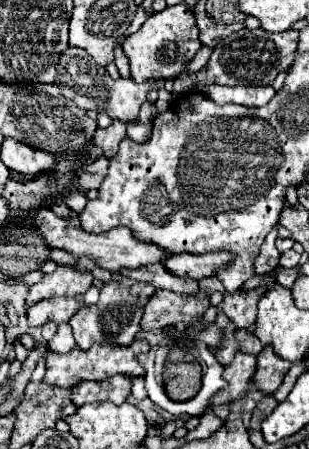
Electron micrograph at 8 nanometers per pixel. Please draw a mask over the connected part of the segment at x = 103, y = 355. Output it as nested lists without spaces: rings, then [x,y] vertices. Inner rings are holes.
[[[134,340],[134,344],[130,344],[130,348],[98,346],[98,348],[90,348],[90,352],[82,352],[80,348],[74,348],[68,354],[48,352],[46,354],[44,382],[50,384],[50,386],[58,386],[58,388],[72,388],[74,384],[80,384],[80,382],[86,382],[86,380],[104,382],[114,374],[124,374],[124,376],[130,376],[130,378],[144,376],[144,358],[146,358],[148,352],[150,352],[150,346],[144,340]]]

